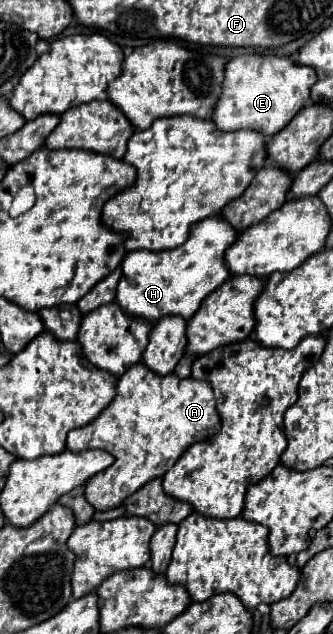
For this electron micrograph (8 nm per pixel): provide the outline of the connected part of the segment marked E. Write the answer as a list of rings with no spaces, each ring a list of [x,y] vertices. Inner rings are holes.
[[[265,51],[239,55],[227,63],[223,93],[211,119],[221,131],[257,129],[271,137],[279,133],[299,113],[299,109],[309,103],[309,93],[315,81],[315,69],[307,65],[295,65],[291,57],[279,57]]]

